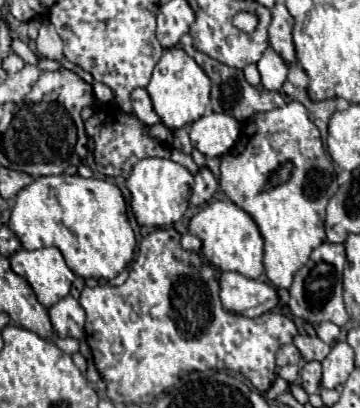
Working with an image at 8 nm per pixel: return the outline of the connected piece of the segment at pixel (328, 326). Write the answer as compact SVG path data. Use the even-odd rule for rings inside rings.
M324 321L324 325L316 325L314 329L320 335L320 339L324 343L328 343L328 345L332 345L338 339L338 335L340 335L340 327L338 325L332 325L330 321Z

